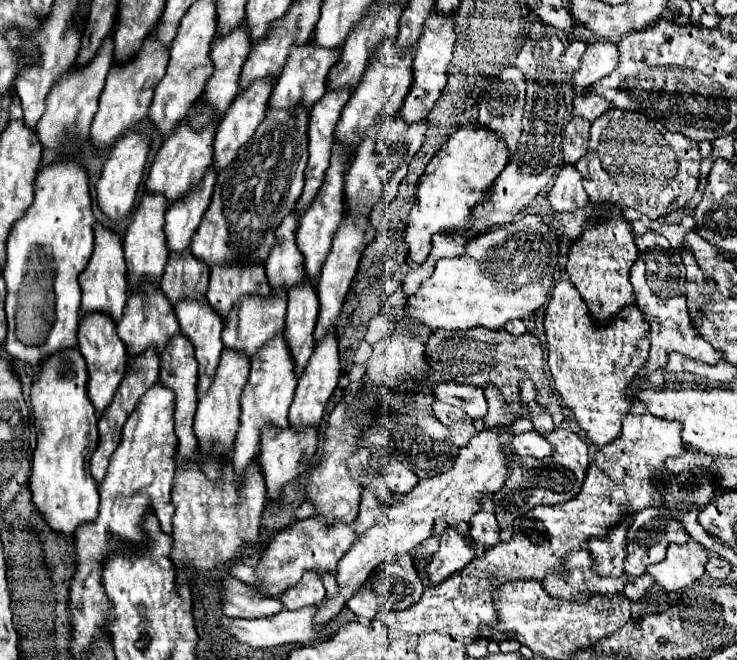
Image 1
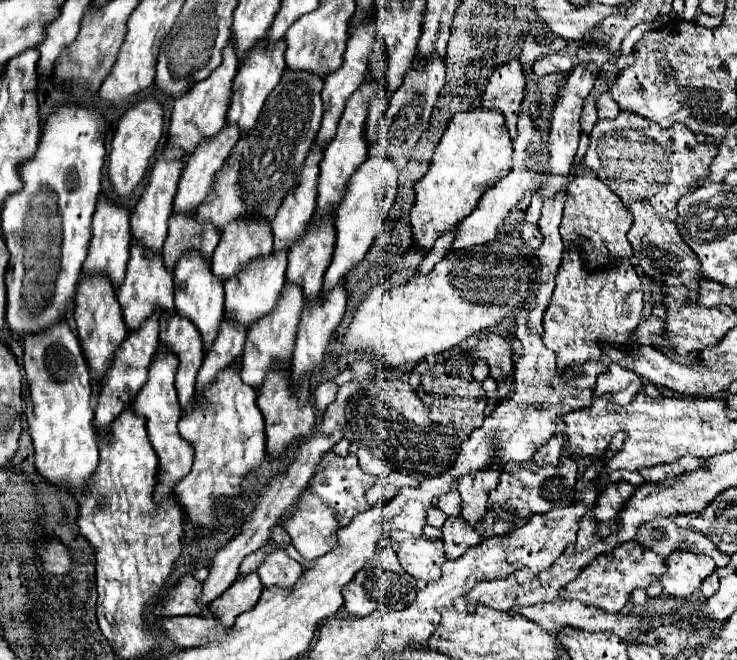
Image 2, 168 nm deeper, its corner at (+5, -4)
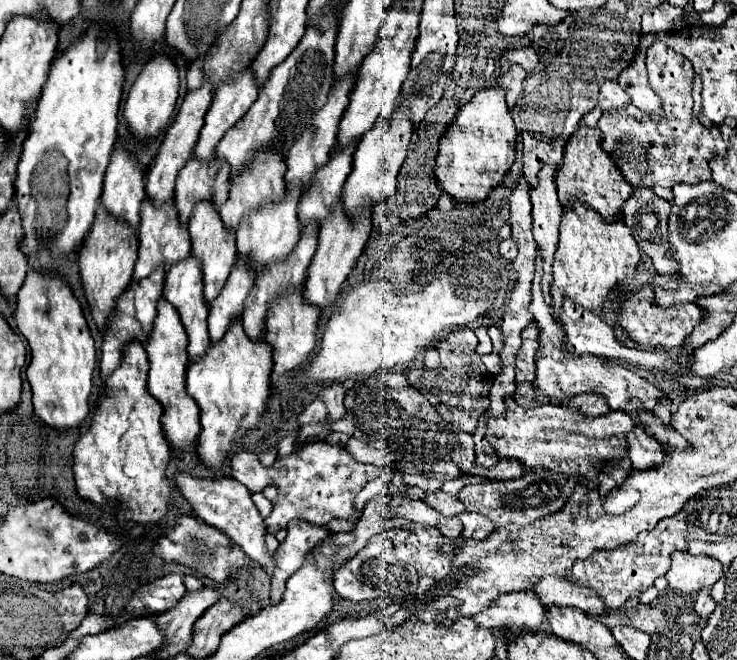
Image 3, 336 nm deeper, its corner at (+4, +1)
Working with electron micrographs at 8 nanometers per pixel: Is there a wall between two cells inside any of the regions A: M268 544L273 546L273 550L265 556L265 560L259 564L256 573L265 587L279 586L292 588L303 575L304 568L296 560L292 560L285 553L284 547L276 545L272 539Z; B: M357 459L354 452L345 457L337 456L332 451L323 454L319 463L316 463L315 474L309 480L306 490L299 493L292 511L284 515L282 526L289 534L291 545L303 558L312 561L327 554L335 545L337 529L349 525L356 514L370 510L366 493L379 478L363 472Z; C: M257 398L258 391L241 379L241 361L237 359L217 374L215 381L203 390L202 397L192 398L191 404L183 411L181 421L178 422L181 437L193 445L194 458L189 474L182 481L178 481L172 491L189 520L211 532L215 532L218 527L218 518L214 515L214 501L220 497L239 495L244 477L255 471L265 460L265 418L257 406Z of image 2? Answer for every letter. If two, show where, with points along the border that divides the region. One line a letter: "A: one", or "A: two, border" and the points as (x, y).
A: one
B: two, border (306, 489), (308, 488), (335, 514), (335, 521), (339, 527)
C: one

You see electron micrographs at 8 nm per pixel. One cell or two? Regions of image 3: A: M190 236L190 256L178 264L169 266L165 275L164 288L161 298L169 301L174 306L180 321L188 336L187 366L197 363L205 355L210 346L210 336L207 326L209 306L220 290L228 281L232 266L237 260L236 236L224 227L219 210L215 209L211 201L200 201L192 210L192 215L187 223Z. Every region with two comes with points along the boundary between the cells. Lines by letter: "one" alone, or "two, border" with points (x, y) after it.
A: two, border (190, 256), (198, 262), (201, 272), (202, 298), (208, 306)

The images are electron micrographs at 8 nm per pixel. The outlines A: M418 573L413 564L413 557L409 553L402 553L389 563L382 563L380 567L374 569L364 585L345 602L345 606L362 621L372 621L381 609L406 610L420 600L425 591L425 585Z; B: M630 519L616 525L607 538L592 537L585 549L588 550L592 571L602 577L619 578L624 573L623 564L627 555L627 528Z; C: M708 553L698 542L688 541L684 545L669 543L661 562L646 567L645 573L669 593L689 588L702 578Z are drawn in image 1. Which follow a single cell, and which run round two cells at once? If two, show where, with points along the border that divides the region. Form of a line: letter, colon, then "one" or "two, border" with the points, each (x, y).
A: one
B: one
C: one

